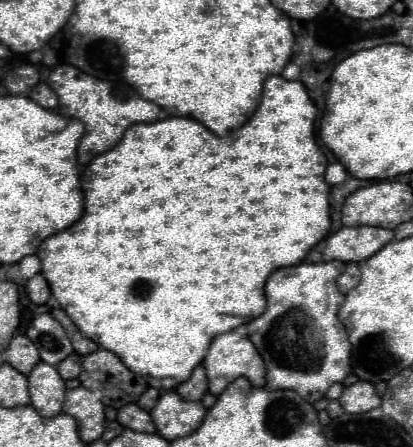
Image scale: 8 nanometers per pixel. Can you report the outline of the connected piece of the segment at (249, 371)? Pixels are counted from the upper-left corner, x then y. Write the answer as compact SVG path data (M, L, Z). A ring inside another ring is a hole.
M236 330L226 332L226 334L220 334L220 336L216 336L212 340L212 344L208 348L208 354L204 358L204 368L206 368L208 384L210 384L208 390L214 396L218 396L230 382L234 382L240 376L246 376L254 386L264 386L264 382L266 382L266 368L264 368L262 356L258 354L258 350L250 342L250 338L238 334Z

